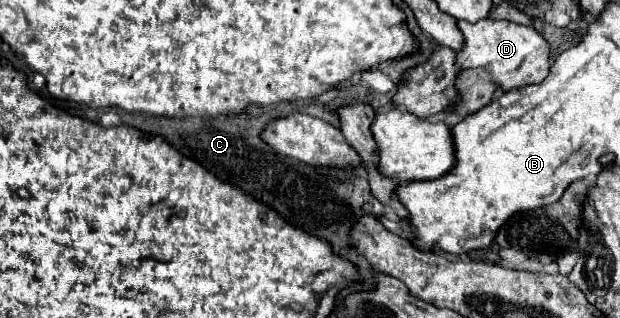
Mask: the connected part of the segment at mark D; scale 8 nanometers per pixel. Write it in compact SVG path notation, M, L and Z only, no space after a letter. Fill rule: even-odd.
M482 19L478 23L456 21L456 25L464 35L464 45L460 51L456 51L456 63L462 69L482 67L492 75L492 81L502 91L522 89L526 85L540 83L548 75L550 47L548 41L534 27L496 19Z

